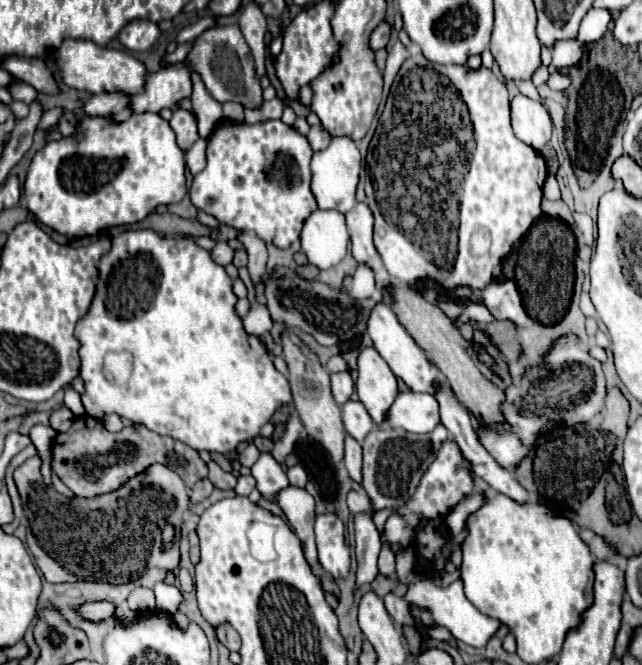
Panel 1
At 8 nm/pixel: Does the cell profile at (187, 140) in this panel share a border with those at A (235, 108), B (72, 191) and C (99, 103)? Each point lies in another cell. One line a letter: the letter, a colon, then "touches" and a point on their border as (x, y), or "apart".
A: apart
B: touches (175, 136)
C: apart

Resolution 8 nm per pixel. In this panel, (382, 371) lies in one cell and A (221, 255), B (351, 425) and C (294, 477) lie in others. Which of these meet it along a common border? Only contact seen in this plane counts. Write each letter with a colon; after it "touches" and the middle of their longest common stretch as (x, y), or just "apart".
A: apart
B: touches (366, 410)
C: apart

